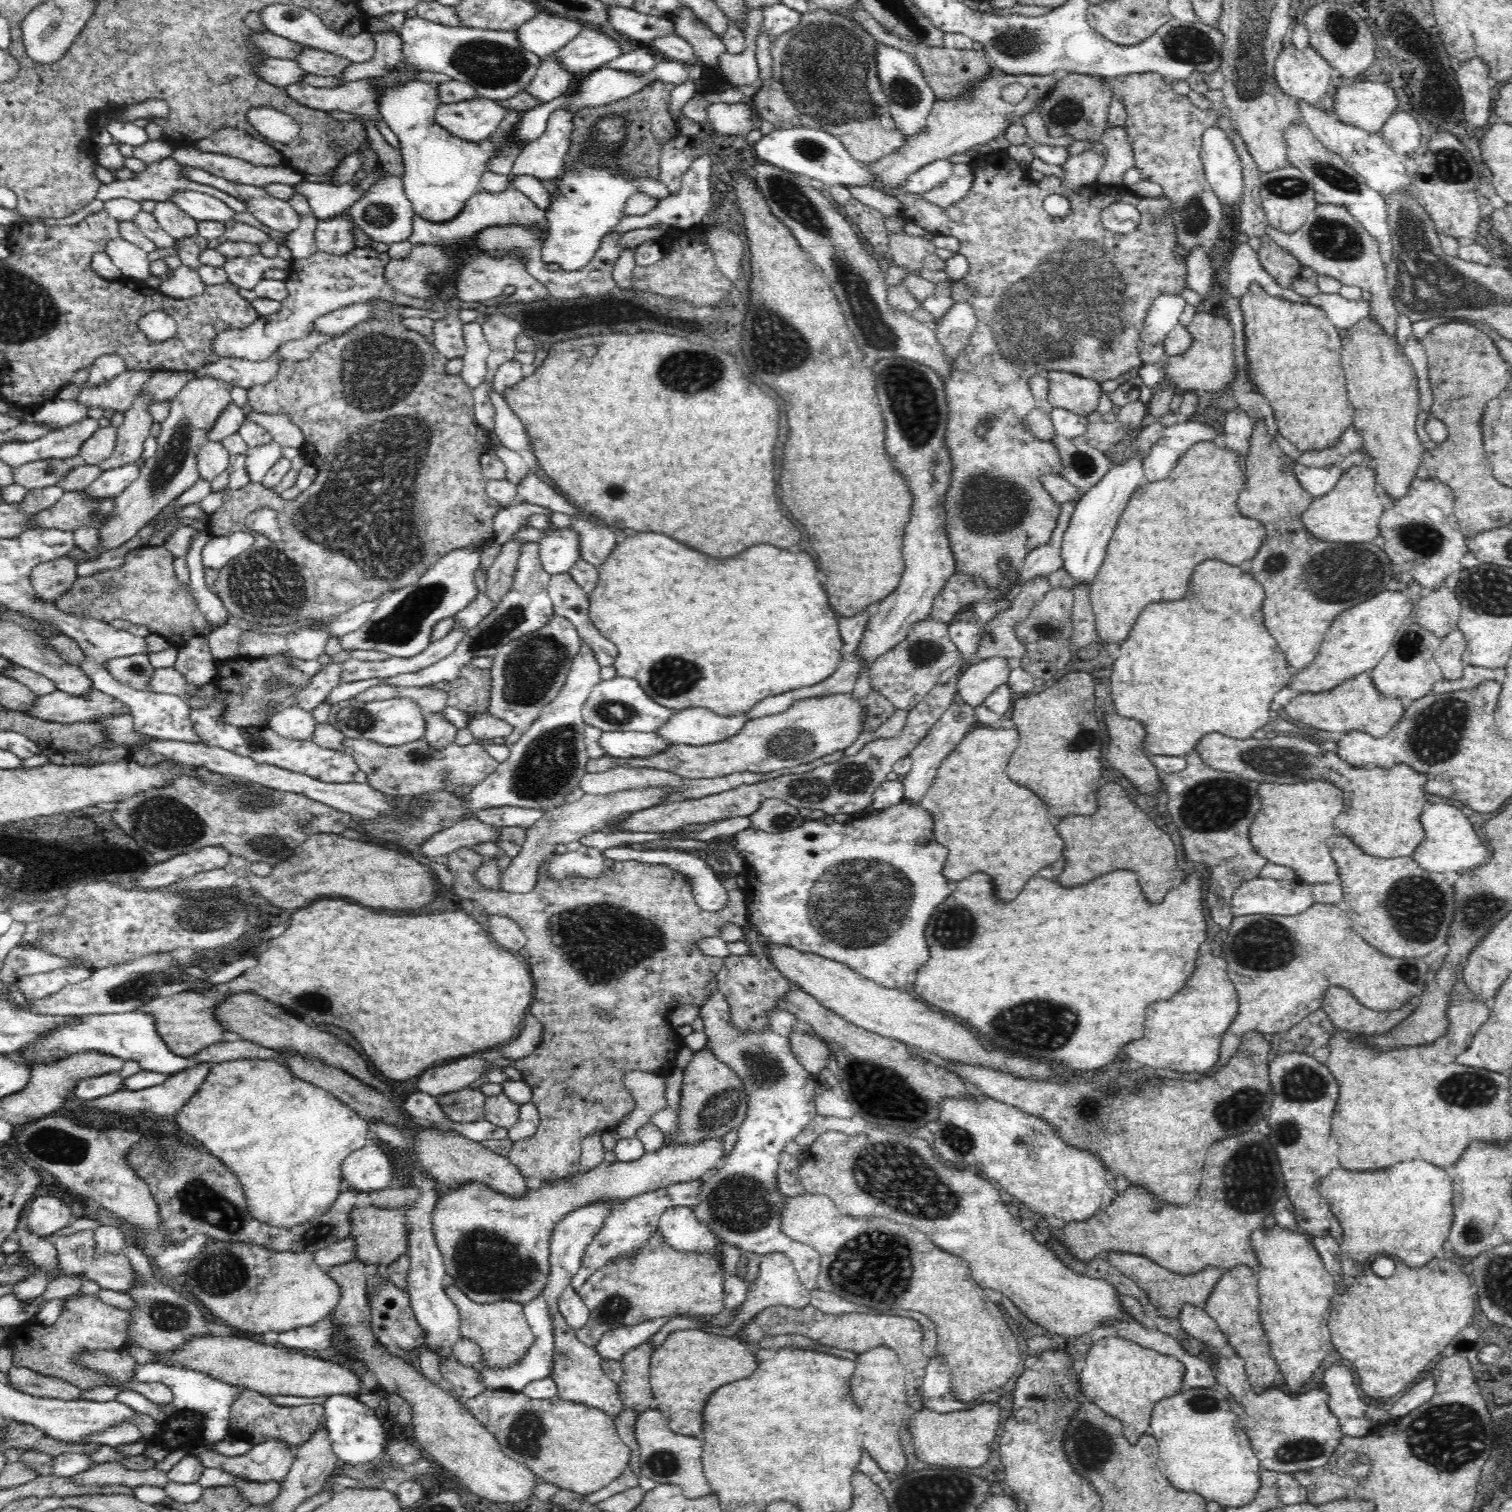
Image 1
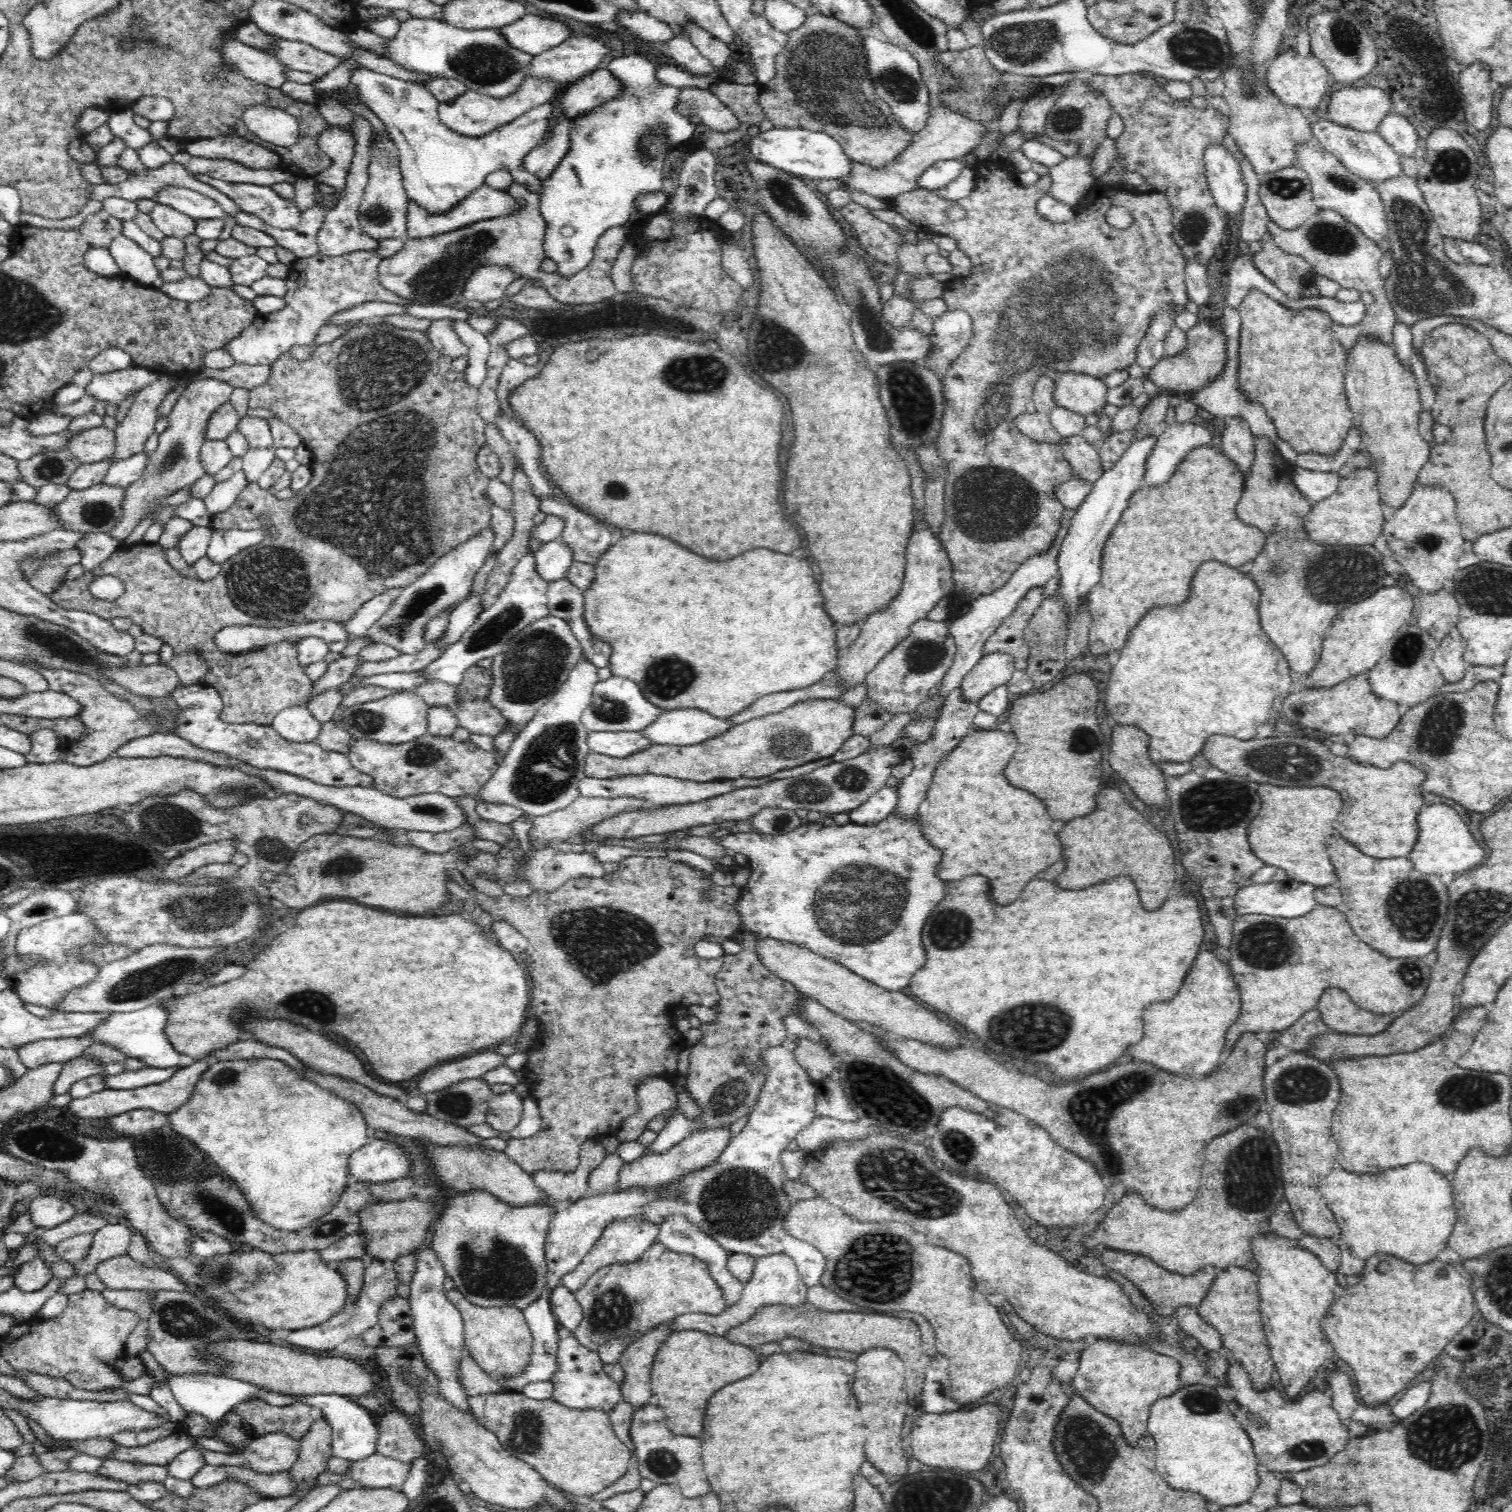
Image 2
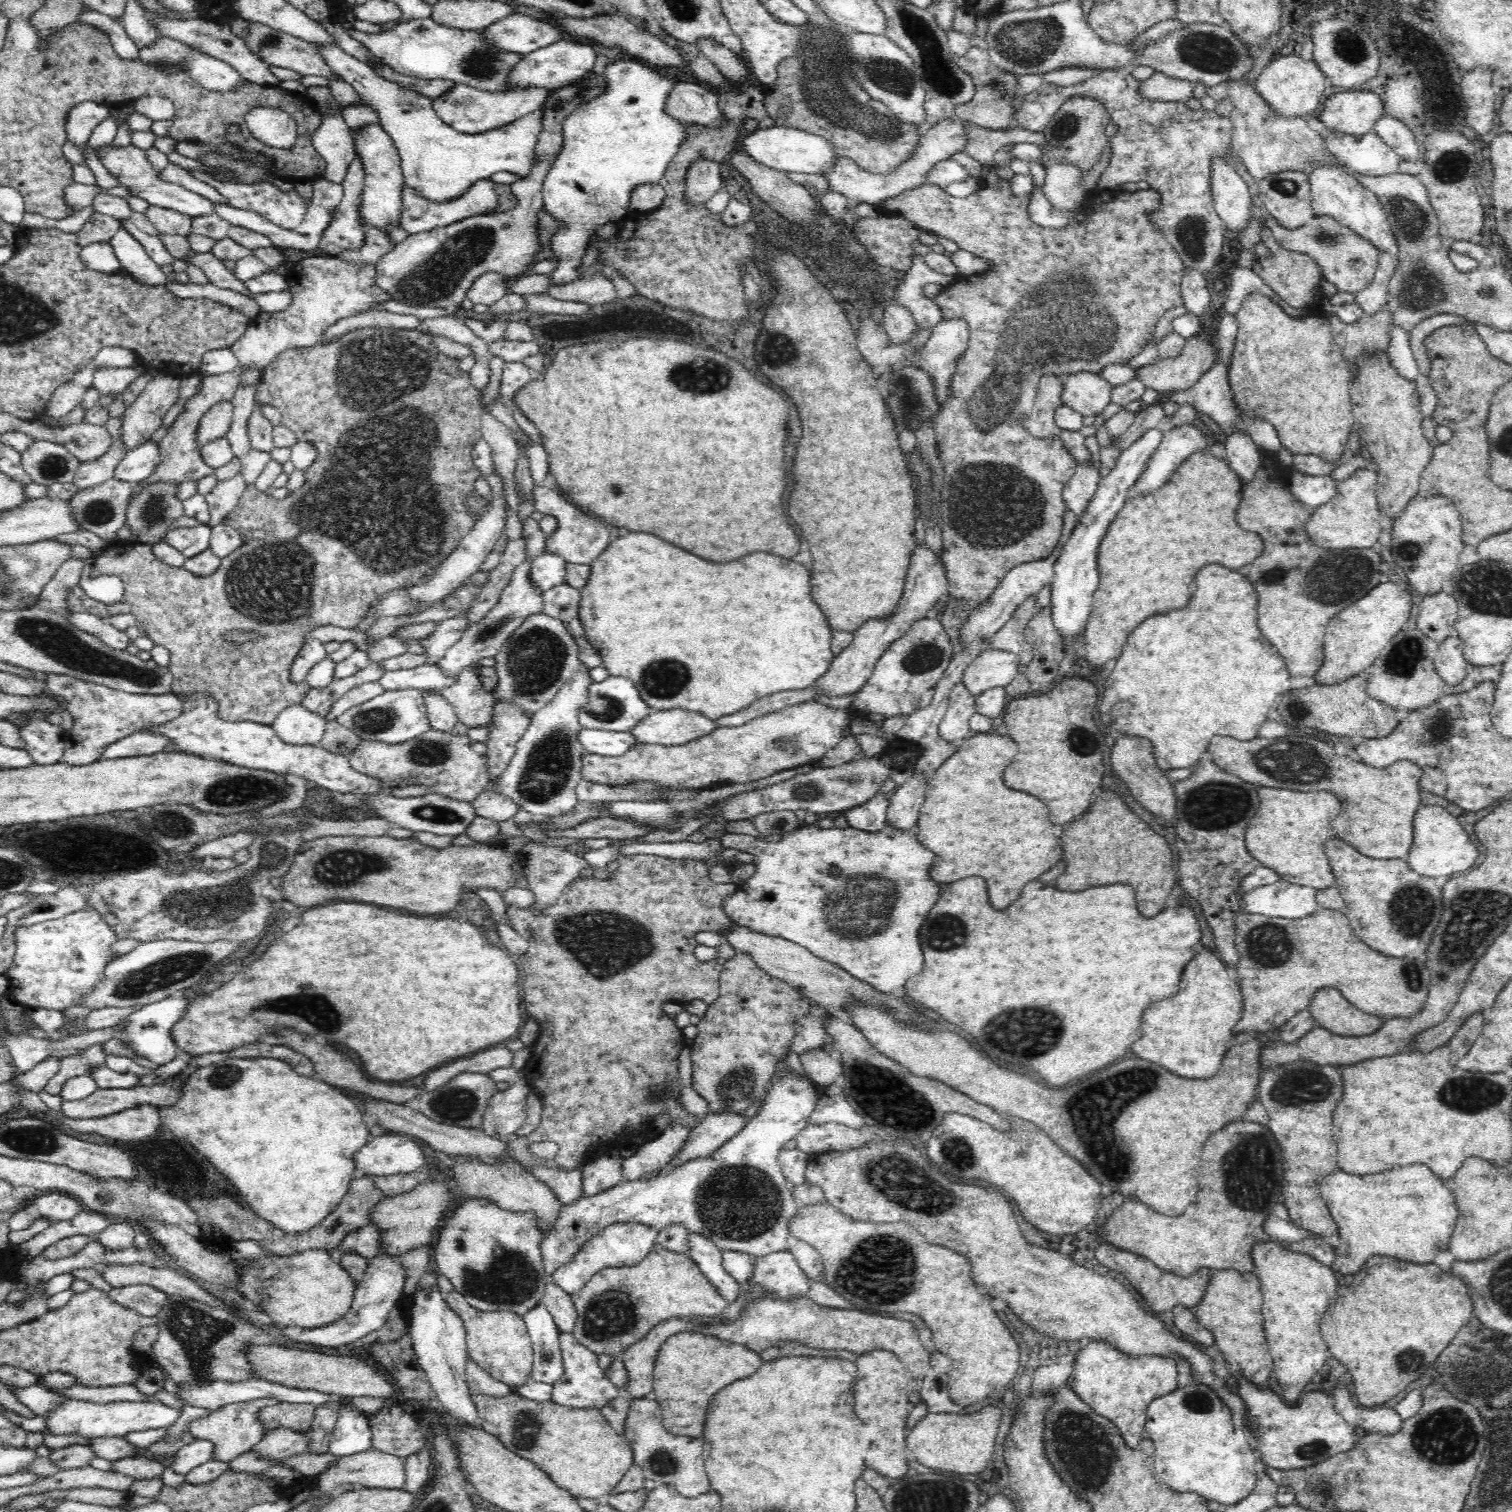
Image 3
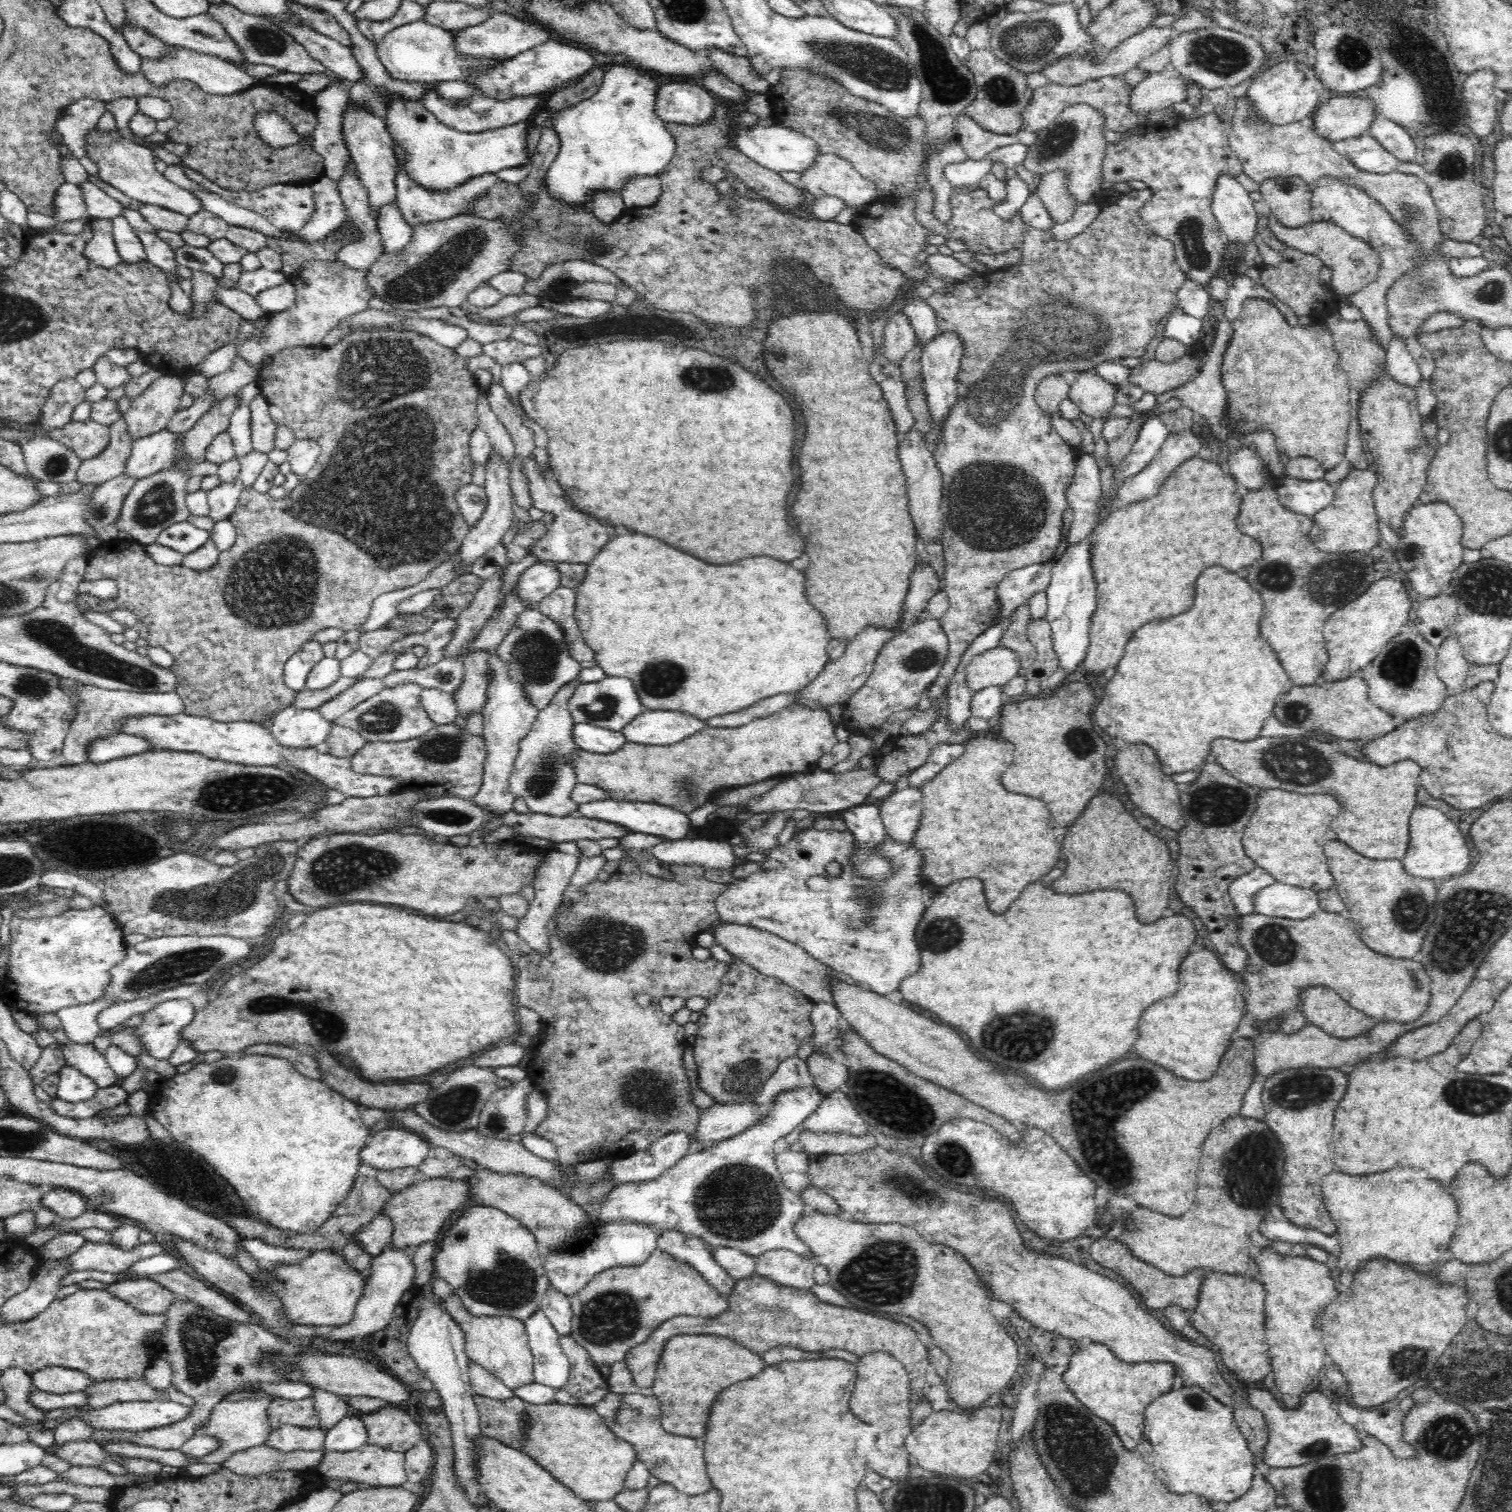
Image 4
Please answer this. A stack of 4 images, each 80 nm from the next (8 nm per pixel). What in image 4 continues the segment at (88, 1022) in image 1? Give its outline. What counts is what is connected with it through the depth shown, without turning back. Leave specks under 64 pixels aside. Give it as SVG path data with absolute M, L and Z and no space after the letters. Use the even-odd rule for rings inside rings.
M174 998L148 1010L137 1030L143 1050L158 1060L168 1060L181 1041L182 1030L194 1022L194 1007L186 998Z

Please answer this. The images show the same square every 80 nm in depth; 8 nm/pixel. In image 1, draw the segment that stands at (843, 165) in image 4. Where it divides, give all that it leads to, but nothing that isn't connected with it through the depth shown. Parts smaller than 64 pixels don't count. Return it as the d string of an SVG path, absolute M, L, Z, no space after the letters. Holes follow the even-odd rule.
M997 68L990 70L988 78L982 82L976 82L968 88L968 94L956 100L940 100L932 106L927 118L927 125L921 133L907 137L906 142L898 150L894 150L890 156L874 163L865 163L869 171L877 174L883 186L896 188L910 174L920 170L922 166L935 160L948 159L952 154L962 154L973 148L978 149L982 144L990 142L998 134L1005 132L1010 126L1008 120L1019 122L1021 116L1031 113L1045 101L1044 98L1052 92L1057 83L1057 74L1038 76L1036 74L1014 76ZM1008 84L1022 84L1026 87L1026 95L1018 104L1012 104L1002 99L1002 88Z

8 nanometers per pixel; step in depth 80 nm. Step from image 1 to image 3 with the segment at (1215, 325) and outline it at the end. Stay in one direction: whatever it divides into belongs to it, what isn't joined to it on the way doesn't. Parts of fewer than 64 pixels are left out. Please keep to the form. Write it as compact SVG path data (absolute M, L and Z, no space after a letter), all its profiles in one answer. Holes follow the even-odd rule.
M1203 333L1194 334L1186 339L1184 350L1173 360L1155 360L1152 364L1135 369L1135 378L1141 380L1147 388L1161 393L1179 391L1194 386L1198 379L1214 364L1214 337Z

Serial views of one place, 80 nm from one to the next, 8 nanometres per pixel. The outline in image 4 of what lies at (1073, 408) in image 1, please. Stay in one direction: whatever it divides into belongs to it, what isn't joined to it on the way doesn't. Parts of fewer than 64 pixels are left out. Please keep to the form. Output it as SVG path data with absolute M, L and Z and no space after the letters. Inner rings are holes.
M1084 371L1077 381L1070 384L1068 398L1076 403L1078 409L1092 417L1102 419L1115 406L1116 390L1118 386L1108 382L1097 374Z

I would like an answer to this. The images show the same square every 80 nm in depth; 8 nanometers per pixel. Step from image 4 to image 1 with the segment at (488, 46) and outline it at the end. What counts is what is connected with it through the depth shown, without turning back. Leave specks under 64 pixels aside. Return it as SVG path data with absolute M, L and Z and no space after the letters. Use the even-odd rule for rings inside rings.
M542 11L529 18L515 33L526 50L546 58L568 44L581 30L578 20L572 21Z

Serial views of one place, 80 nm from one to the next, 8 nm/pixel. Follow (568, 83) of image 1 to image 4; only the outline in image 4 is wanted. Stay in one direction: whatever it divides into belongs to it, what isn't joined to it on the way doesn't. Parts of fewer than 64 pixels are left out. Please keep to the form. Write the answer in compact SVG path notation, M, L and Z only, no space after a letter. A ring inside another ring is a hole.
M442 81L437 82L437 85L434 85L431 91L426 91L419 101L442 124L460 132L477 133L510 126L522 122L522 120L530 119L534 112L543 106L543 101L539 95L496 100L480 94L473 86L464 81Z

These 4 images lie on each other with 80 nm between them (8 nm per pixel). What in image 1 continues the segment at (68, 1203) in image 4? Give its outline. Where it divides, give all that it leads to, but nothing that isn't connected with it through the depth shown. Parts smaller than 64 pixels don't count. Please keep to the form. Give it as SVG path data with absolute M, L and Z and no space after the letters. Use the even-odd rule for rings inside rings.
M46 1193L28 1204L28 1229L41 1237L53 1236L73 1219L70 1205L63 1195Z

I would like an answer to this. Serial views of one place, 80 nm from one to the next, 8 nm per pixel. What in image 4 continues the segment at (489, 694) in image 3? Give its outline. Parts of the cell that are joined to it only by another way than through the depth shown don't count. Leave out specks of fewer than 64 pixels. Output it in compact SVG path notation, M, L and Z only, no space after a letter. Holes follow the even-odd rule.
M476 649L464 658L464 683L454 692L458 714L467 718L471 712L481 714L486 704L486 689L488 687L487 672L488 658L492 651Z

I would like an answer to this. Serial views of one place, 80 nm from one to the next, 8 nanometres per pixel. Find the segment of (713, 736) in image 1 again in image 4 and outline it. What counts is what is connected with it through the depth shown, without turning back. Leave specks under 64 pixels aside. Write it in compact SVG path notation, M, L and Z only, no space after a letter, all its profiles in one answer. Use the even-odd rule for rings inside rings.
M645 709L621 731L627 742L668 746L700 732L707 724L678 710Z

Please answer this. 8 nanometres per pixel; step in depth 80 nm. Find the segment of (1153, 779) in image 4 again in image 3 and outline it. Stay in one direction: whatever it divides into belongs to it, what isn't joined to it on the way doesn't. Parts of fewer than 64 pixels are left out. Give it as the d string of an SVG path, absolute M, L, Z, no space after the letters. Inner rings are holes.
M1122 734L1115 742L1110 757L1112 767L1116 770L1116 774L1122 782L1126 782L1125 786L1131 792L1131 795L1152 814L1175 824L1176 795L1174 795L1174 787L1172 787L1172 782L1167 777L1166 772L1156 764L1152 742L1141 736Z

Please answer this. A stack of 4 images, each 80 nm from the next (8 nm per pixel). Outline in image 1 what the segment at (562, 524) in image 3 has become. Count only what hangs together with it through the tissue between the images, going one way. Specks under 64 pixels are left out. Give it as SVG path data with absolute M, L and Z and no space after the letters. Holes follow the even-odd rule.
M572 515L569 528L578 533L580 556L593 565L600 566L616 547L616 538L609 528L588 517Z

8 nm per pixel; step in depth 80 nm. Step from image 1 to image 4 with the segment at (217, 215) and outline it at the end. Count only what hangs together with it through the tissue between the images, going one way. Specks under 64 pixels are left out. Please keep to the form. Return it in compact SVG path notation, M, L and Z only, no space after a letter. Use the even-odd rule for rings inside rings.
M98 127L93 128L86 137L85 151L88 158L96 163L100 180L140 203L162 206L186 216L192 216L203 209L198 197L194 197L190 191L176 186L155 169L152 148L140 146L133 140L130 141L128 137L120 135L118 128L111 131L100 131Z

